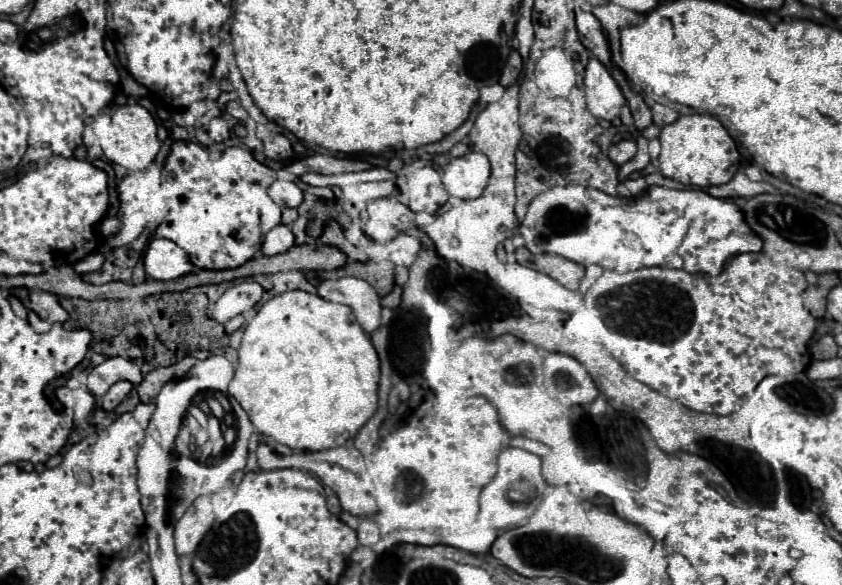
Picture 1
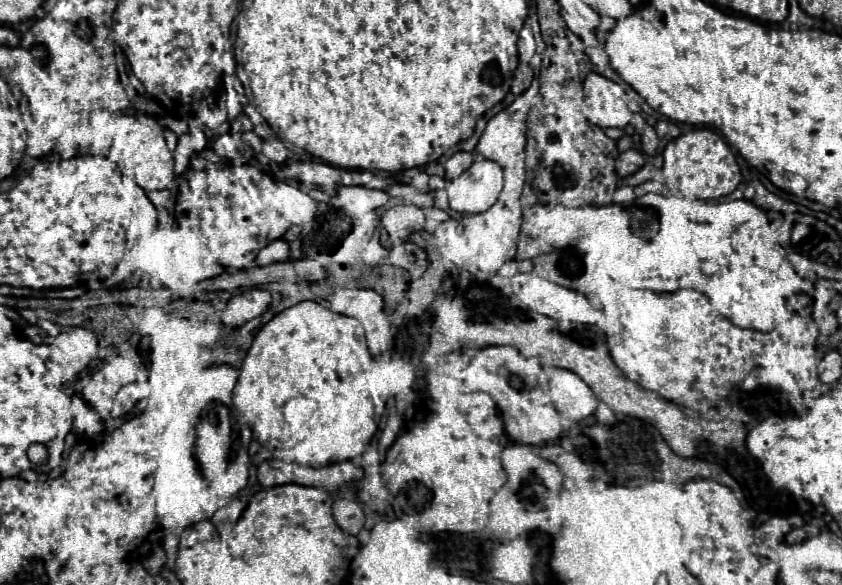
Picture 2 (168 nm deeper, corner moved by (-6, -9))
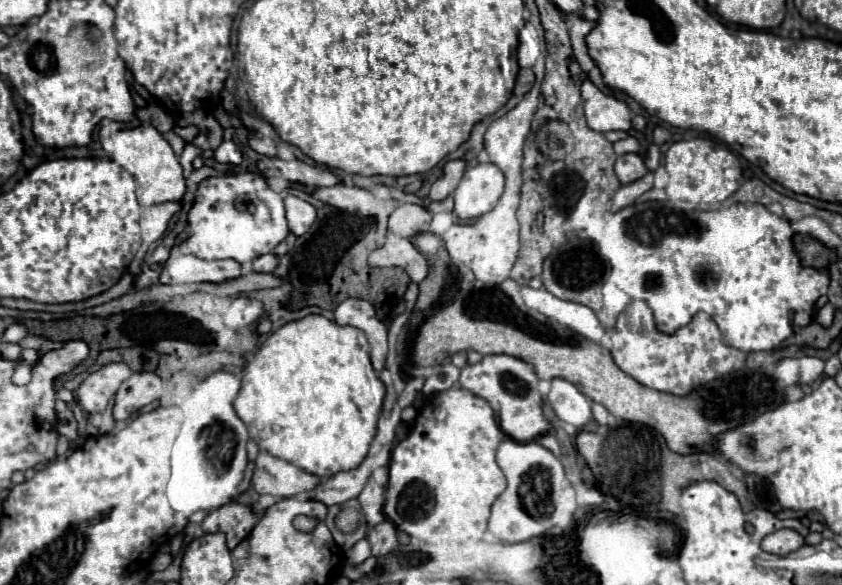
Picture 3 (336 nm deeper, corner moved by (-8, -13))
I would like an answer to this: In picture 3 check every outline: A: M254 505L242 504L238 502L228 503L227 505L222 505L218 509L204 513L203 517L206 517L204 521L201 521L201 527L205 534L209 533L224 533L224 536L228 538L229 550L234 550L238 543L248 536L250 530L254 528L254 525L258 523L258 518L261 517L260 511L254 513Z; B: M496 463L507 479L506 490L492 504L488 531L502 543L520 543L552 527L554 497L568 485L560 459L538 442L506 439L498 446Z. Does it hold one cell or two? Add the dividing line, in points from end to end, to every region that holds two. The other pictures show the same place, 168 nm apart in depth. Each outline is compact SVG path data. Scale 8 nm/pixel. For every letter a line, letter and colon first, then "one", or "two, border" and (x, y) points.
A: one
B: one

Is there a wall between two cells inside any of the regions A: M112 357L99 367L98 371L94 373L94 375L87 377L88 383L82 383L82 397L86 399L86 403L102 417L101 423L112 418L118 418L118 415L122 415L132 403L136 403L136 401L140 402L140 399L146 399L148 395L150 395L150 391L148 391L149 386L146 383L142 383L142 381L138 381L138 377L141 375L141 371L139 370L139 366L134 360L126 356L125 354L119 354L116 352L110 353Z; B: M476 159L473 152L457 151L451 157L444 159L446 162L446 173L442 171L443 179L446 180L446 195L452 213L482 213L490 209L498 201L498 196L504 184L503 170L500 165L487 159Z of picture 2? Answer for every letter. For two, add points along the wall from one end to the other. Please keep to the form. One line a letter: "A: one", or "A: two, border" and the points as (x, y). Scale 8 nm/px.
A: two, border (137, 380), (127, 382), (115, 393), (110, 410), (111, 416)
B: two, border (472, 162), (457, 176), (446, 181)

